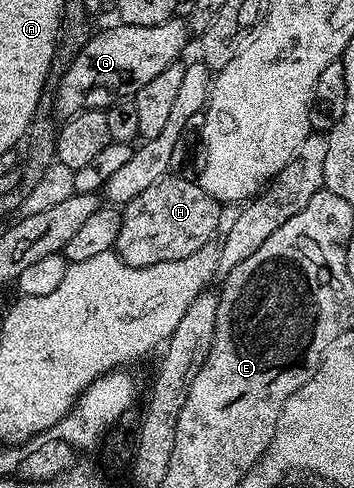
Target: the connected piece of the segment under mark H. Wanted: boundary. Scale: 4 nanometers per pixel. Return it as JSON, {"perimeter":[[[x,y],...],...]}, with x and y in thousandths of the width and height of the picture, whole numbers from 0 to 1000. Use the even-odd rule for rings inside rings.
{"perimeter":[[[480,355],[350,418],[325,514],[359,543],[412,547],[449,543],[449,535],[506,535],[605,496],[627,418],[593,404],[565,373],[523,365],[520,357]]]}

